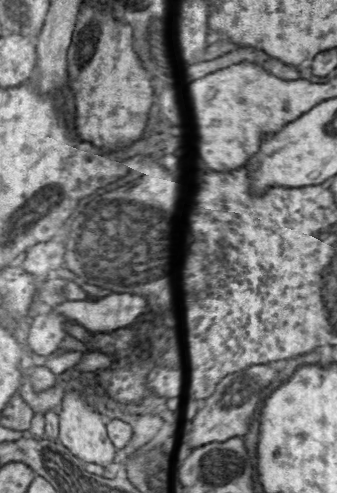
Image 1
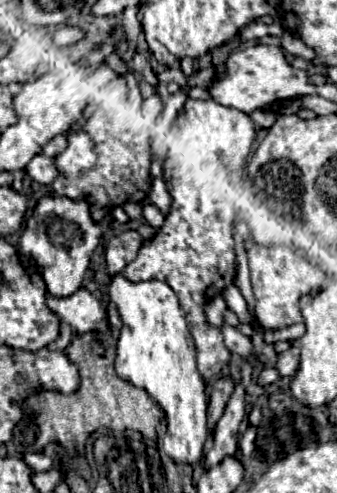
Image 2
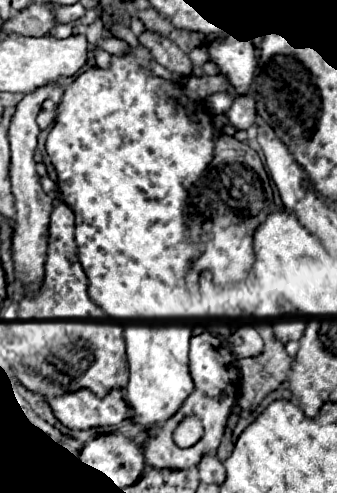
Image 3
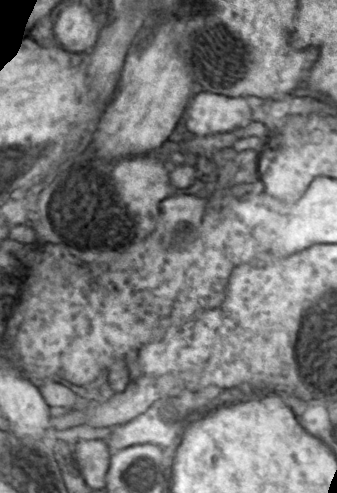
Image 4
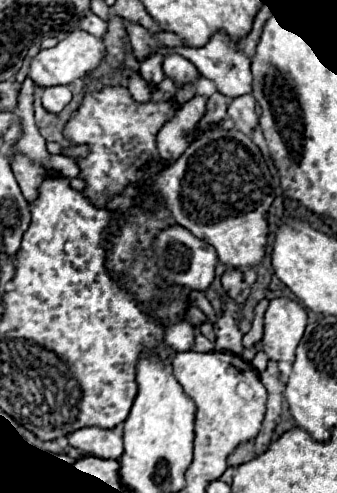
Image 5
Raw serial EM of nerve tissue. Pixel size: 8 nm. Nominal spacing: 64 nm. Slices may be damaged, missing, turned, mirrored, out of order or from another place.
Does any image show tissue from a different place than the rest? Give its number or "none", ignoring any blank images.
2

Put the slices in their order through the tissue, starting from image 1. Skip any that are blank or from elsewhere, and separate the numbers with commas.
1, 5, 4, 3

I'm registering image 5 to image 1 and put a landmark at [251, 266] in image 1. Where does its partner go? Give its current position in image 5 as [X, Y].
[109, 300]

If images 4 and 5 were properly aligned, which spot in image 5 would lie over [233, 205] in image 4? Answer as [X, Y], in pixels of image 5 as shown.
[193, 319]

